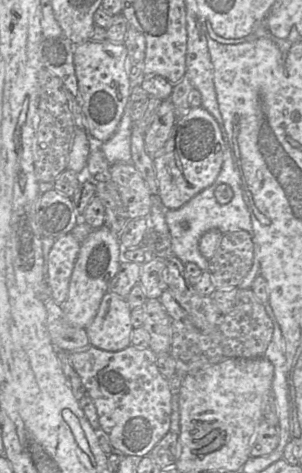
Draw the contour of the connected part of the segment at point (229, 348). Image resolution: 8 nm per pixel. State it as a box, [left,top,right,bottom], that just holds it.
[159,289,273,399]

